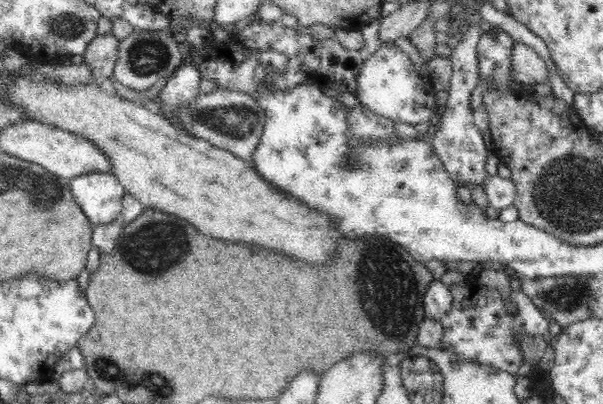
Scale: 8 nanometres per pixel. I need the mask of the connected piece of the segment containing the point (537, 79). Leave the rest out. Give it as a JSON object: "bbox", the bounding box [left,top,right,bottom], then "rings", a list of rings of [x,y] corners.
{"bbox":[511,42,550,87],"rings":[[[515,42],[513,45],[511,81],[515,84],[524,84],[526,87],[532,87],[537,83],[539,85],[550,84],[549,71],[547,71],[545,62],[533,48],[523,42]]]}

